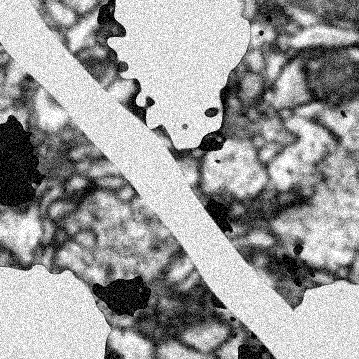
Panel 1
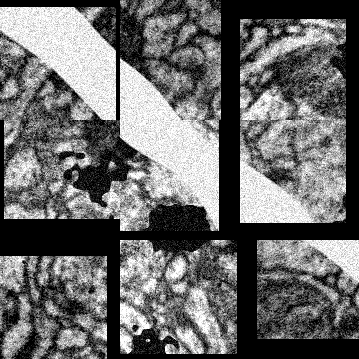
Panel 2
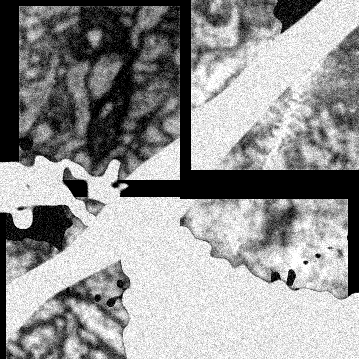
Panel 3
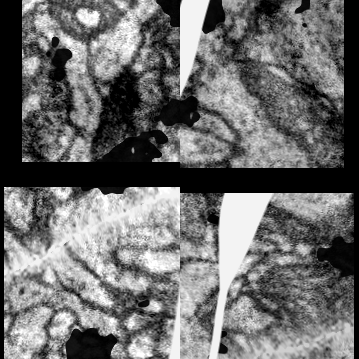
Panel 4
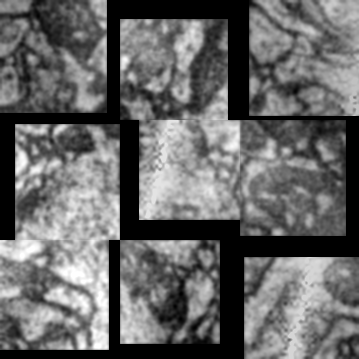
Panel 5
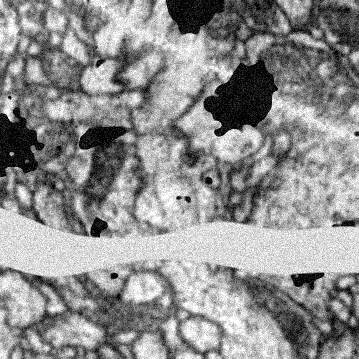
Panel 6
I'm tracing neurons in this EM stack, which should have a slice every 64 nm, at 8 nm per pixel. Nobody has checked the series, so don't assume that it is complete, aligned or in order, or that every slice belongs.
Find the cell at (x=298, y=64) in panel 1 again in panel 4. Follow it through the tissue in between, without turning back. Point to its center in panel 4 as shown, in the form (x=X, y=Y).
(x=242, y=316)

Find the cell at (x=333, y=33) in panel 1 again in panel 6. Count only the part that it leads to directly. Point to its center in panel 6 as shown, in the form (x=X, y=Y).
(x=234, y=140)

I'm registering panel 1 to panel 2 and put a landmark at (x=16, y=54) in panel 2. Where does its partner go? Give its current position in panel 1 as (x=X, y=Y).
(x=58, y=11)

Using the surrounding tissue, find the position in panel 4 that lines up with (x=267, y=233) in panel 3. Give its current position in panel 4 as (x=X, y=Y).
(x=262, y=16)

